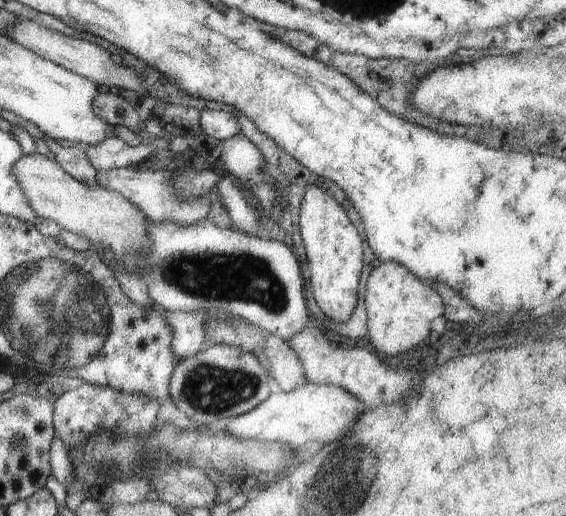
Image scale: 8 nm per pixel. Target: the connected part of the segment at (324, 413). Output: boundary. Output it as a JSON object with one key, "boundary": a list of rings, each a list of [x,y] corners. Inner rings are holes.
{"boundary":[[[307,383],[284,393],[274,389],[255,408],[222,421],[222,431],[238,439],[255,439],[259,442],[280,442],[296,450],[312,440],[319,444],[338,441],[352,432],[352,425],[367,408],[354,394],[335,385]]]}

